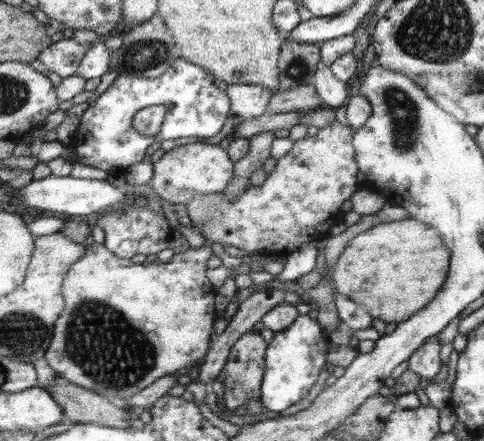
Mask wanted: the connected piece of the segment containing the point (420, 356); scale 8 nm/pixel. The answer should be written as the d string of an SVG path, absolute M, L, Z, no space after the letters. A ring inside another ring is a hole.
M432 336L407 360L408 370L429 381L436 378L436 374L440 372L442 366L440 347L442 344L438 336Z

